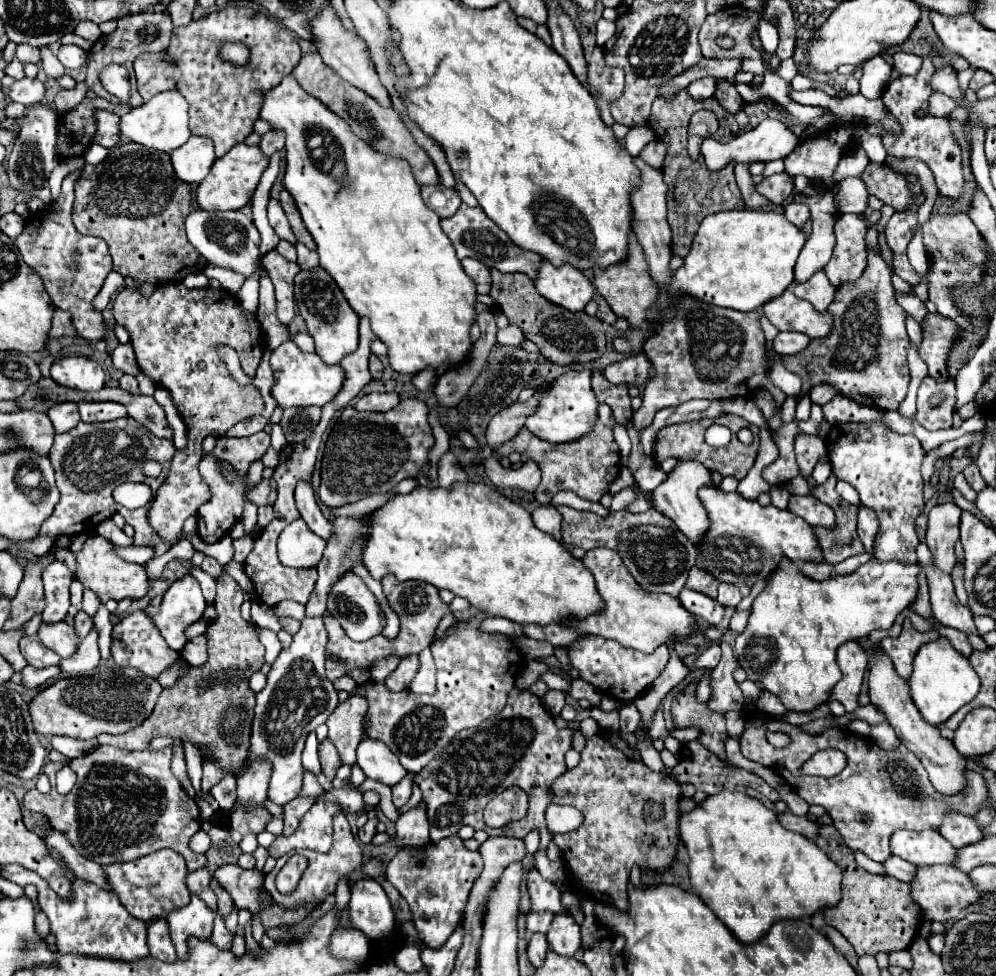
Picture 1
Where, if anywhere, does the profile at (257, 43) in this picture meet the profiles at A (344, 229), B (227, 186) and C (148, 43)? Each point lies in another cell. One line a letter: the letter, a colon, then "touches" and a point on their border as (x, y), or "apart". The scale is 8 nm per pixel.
A: touches (269, 90)
B: touches (230, 149)
C: touches (141, 54)

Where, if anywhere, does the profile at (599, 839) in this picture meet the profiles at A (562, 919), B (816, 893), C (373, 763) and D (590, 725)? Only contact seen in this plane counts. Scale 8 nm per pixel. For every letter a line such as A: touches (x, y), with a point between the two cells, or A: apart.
A: apart
B: touches (679, 830)
C: apart
D: touches (594, 734)

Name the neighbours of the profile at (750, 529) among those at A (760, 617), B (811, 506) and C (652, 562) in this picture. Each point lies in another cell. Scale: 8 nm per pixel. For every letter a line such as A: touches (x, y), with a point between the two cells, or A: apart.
A: touches (780, 563)
B: touches (801, 517)
C: touches (697, 554)

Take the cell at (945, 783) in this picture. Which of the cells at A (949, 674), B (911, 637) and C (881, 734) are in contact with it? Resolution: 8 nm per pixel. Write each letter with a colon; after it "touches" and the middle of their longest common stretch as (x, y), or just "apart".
A: touches (917, 708)
B: touches (892, 663)
C: touches (894, 731)

